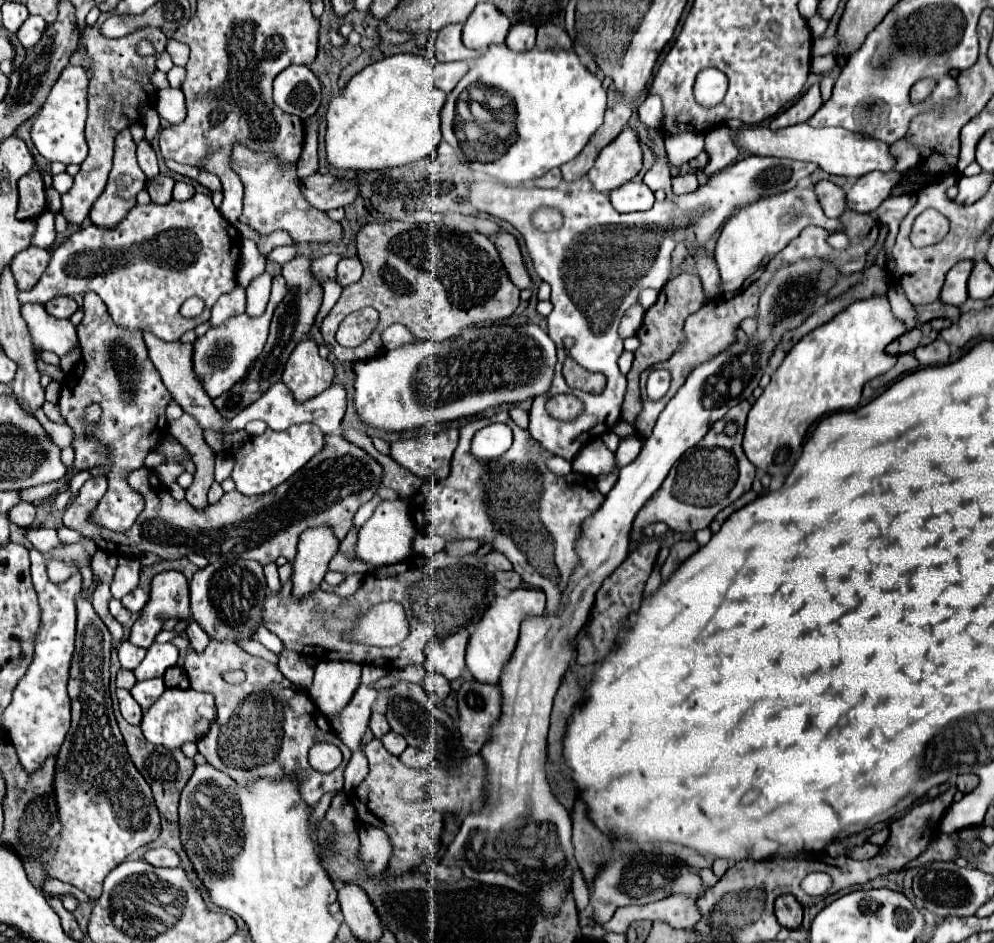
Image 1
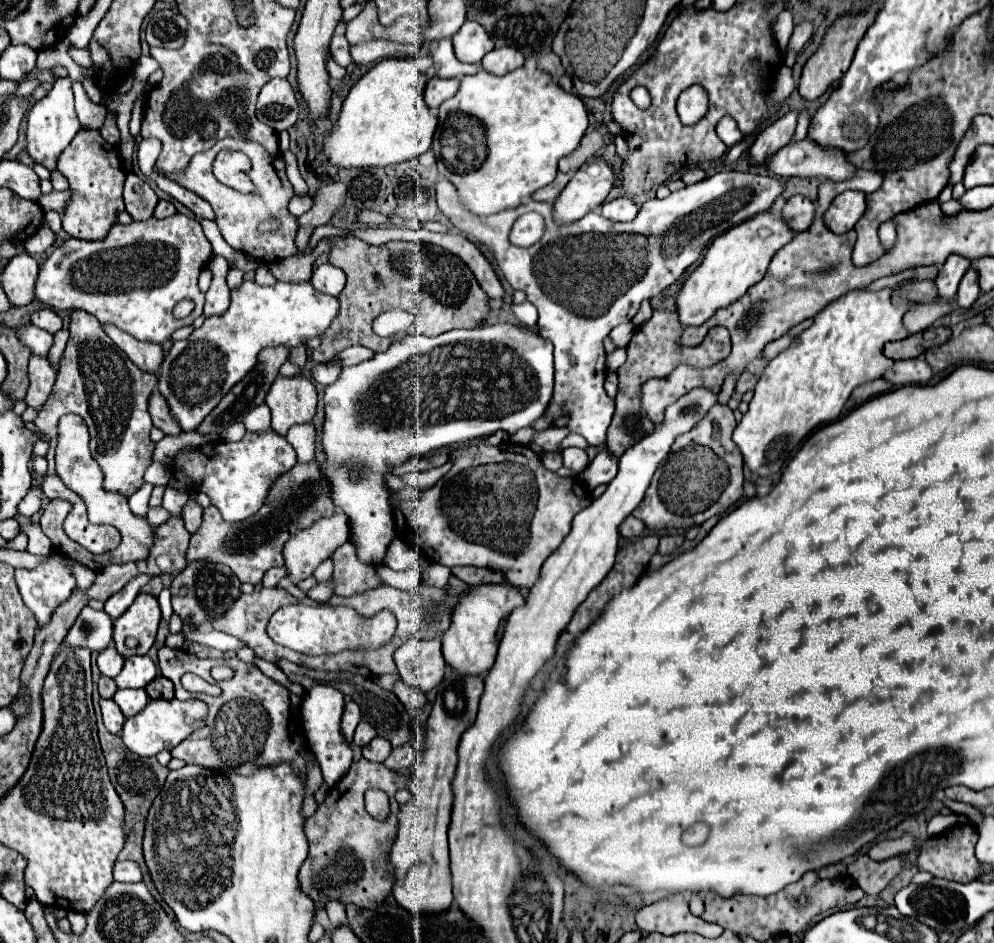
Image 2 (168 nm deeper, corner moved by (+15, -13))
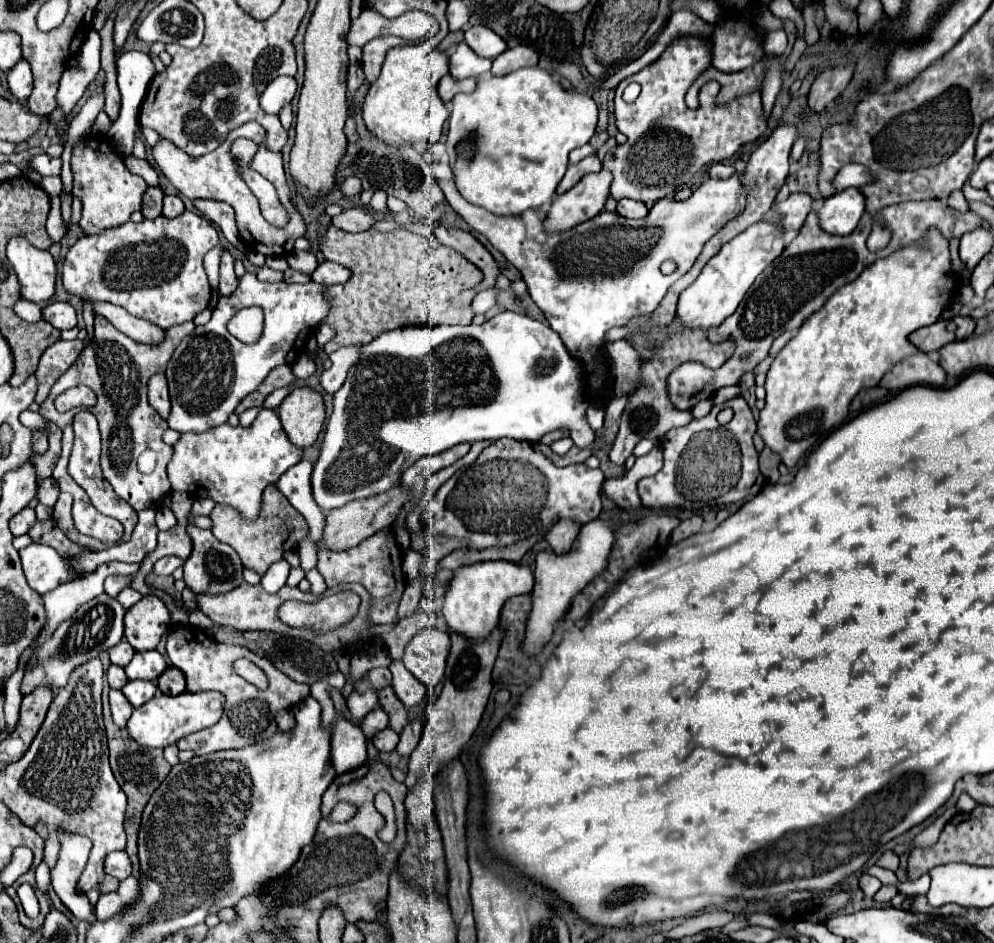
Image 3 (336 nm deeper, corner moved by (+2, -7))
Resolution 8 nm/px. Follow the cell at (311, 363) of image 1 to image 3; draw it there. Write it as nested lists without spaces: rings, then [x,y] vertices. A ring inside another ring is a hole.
[[[294,388],[278,408],[278,416],[288,440],[298,448],[308,448],[316,442],[326,412],[322,396],[312,388]]]

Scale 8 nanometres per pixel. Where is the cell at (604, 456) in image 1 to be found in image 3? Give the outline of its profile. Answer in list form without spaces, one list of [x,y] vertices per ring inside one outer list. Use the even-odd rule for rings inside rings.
[[[516,312],[496,314],[494,318],[490,318],[488,322],[480,324],[480,326],[474,326],[474,324],[468,324],[468,326],[406,326],[406,328],[398,328],[398,330],[380,334],[378,338],[374,338],[372,342],[362,346],[360,358],[348,370],[348,378],[346,378],[344,386],[334,394],[334,410],[328,420],[320,456],[314,462],[314,470],[312,470],[312,478],[310,478],[312,496],[322,510],[332,510],[334,508],[332,504],[338,504],[338,502],[362,500],[362,498],[370,498],[374,494],[382,494],[400,484],[402,464],[416,462],[418,458],[426,456],[428,452],[440,454],[462,442],[500,440],[500,438],[512,438],[518,442],[540,442],[540,438],[552,430],[568,430],[570,438],[574,440],[574,444],[578,448],[588,448],[594,442],[594,430],[586,422],[586,408],[590,406],[590,402],[586,400],[586,394],[584,394],[584,376],[586,374],[584,374],[582,362],[566,350],[560,336],[554,330],[550,330],[548,324],[542,324],[530,316],[516,314]]]

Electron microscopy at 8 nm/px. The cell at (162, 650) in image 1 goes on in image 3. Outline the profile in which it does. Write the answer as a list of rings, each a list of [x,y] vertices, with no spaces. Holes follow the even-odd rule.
[[[156,650],[136,652],[124,670],[130,680],[156,680],[166,670],[166,660]]]

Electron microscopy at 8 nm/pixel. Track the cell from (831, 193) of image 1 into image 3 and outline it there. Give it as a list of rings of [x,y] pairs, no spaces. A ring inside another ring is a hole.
[[[790,194],[784,202],[776,202],[774,210],[780,216],[778,226],[784,230],[800,230],[812,206],[812,198],[808,194]]]

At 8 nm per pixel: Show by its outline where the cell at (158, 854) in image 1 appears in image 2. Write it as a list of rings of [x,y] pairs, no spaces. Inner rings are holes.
[[[117,862],[113,868],[113,876],[119,882],[139,882],[143,880],[143,872],[135,862]]]

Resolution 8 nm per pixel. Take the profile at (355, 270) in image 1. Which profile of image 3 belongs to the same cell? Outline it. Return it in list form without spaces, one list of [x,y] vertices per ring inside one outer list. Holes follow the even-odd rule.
[[[322,262],[318,264],[318,268],[310,274],[310,278],[316,282],[316,284],[324,284],[324,286],[330,286],[330,284],[342,284],[342,282],[348,282],[350,278],[350,270],[340,266],[340,264],[334,264],[334,262]]]

